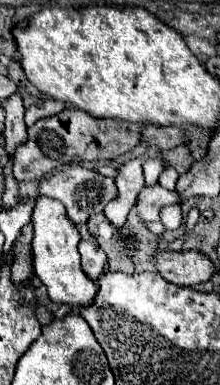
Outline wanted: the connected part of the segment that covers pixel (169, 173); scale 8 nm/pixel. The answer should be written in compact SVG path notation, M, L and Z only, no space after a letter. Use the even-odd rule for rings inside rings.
M165 168L159 177L159 184L164 188L173 191L179 174L173 168Z

